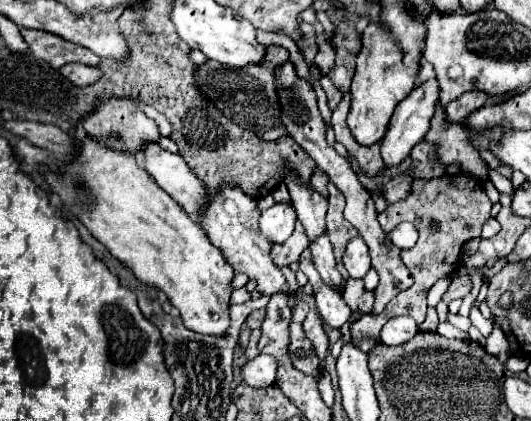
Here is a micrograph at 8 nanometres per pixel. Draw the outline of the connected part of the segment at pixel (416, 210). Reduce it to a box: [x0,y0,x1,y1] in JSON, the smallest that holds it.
[350,172,492,338]

